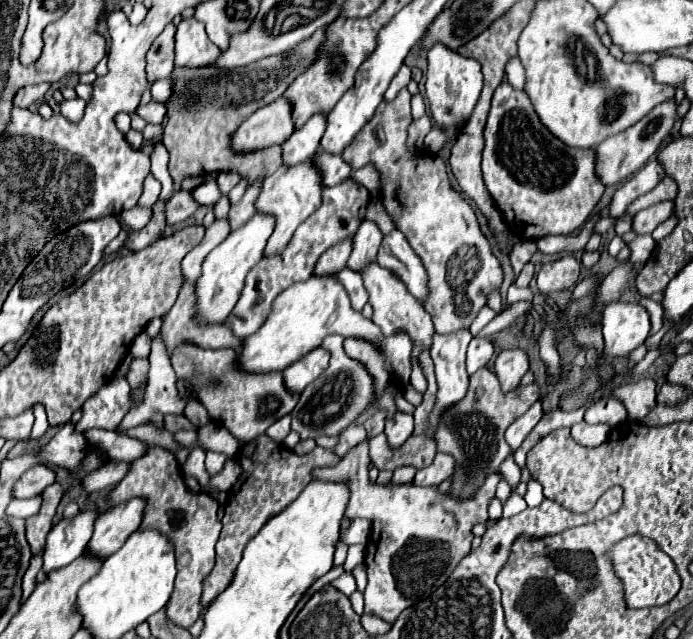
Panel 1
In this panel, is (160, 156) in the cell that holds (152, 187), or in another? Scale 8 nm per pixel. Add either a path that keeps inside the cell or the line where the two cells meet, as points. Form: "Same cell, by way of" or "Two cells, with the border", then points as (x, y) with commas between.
Two cells, with the border (150, 175), (154, 176), (154, 178), (156, 178), (158, 182), (161, 182), (162, 185), (158, 201)

